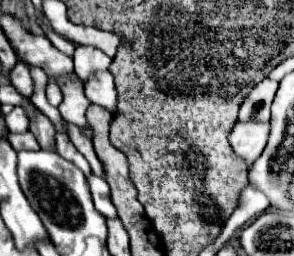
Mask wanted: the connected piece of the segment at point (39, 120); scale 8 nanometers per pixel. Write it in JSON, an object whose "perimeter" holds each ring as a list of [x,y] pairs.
{"perimeter":[[[25,108],[27,114],[29,114],[29,120],[31,120],[31,126],[29,126],[29,132],[33,132],[33,136],[37,138],[39,146],[43,150],[51,150],[55,152],[55,128],[51,124],[51,120],[47,116],[43,116],[41,112],[37,110],[29,110]]]}

